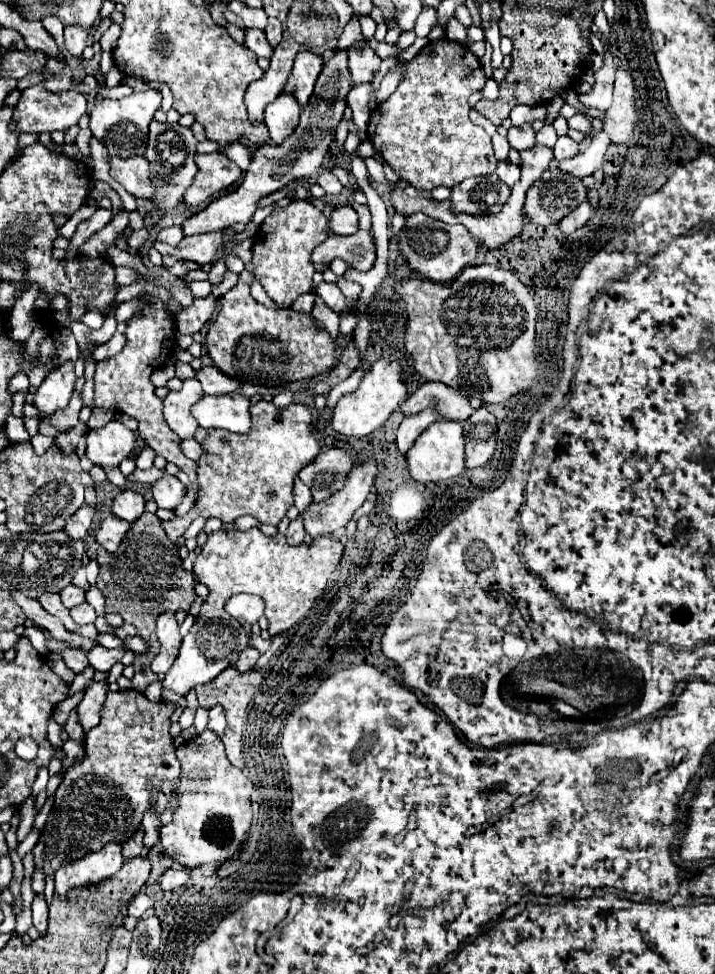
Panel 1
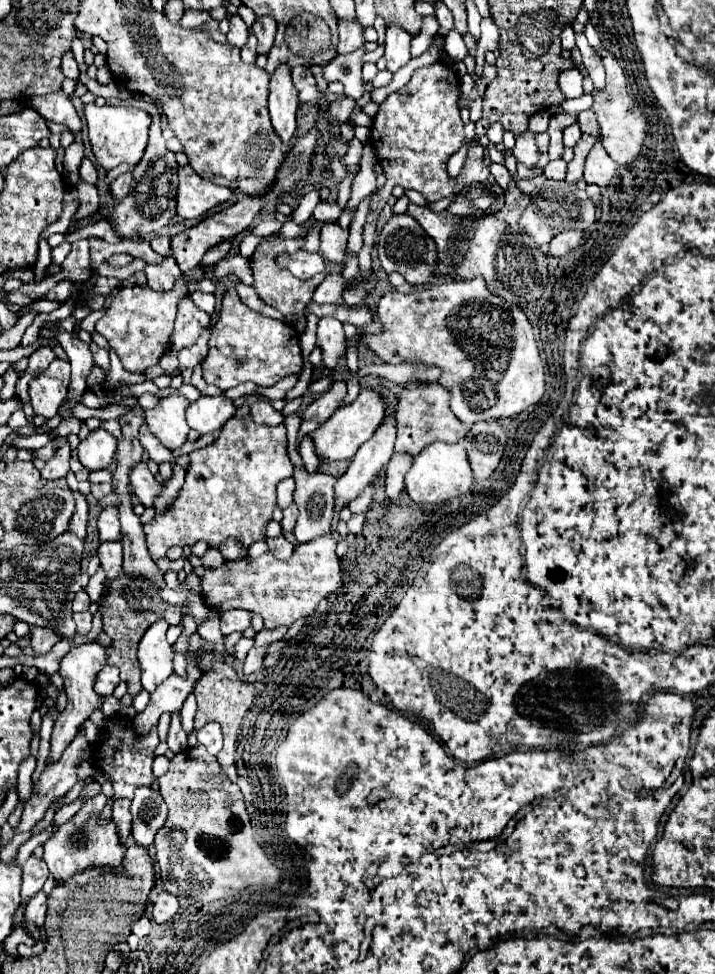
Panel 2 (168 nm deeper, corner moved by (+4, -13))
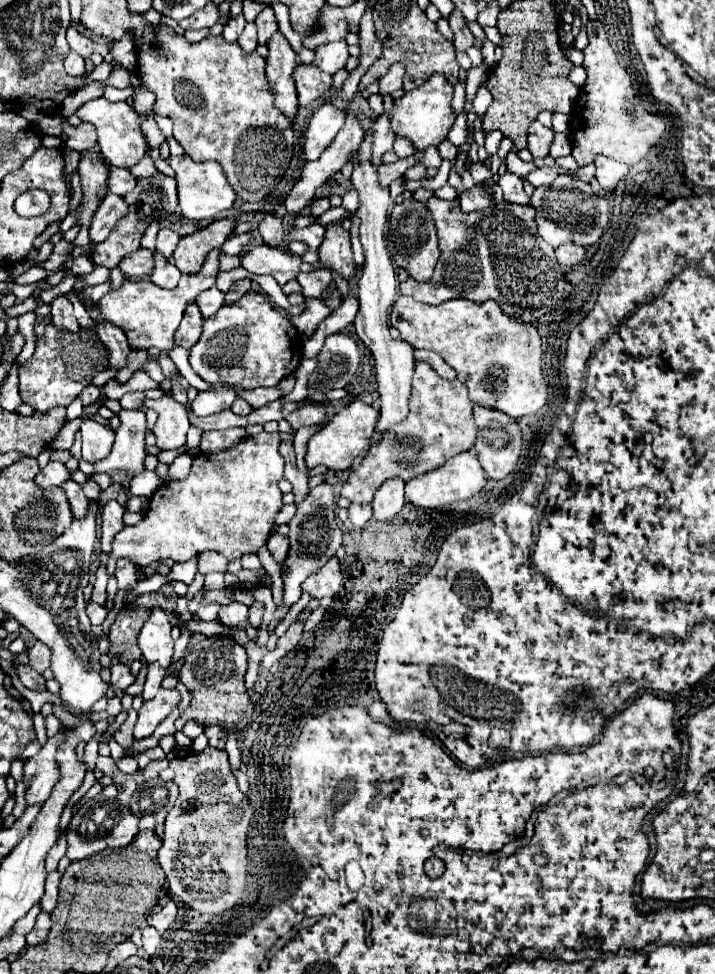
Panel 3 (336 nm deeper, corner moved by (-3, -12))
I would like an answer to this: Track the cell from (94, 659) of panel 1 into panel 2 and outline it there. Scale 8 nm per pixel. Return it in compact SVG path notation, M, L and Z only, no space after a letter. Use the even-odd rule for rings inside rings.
M105 666L97 676L95 692L101 696L111 696L117 684L119 684L119 670L115 666Z

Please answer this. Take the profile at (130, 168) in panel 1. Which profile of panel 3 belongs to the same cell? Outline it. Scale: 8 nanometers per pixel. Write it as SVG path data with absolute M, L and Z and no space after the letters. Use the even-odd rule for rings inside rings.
M110 167L110 175L108 175L108 187L114 195L124 197L126 193L130 193L136 187L136 177L128 171L128 169L118 169L118 167Z

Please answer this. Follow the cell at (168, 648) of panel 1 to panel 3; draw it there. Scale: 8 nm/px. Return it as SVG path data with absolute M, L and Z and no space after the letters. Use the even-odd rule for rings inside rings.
M152 609L150 619L144 623L138 635L138 647L148 663L160 663L160 667L168 669L172 661L172 647L174 641L170 637L170 619L164 609Z

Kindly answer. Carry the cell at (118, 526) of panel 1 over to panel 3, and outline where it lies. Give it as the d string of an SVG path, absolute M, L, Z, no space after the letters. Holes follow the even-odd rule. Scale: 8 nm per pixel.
M128 559L116 561L116 573L114 577L118 579L118 589L132 589L136 587L136 565Z

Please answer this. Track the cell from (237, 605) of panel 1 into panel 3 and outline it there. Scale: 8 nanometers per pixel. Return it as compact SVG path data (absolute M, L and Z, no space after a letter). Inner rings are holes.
M232 601L230 605L226 605L226 607L220 609L218 619L220 619L226 627L236 627L238 623L242 623L242 621L248 619L248 607L246 607L244 603Z

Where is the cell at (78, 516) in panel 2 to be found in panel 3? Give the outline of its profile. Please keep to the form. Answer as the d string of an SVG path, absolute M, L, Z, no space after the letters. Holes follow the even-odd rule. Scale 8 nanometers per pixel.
M66 481L64 487L62 487L68 495L68 501L70 501L70 507L72 507L72 513L76 519L88 515L88 505L90 505L90 499L82 493L82 487L76 483L76 481Z

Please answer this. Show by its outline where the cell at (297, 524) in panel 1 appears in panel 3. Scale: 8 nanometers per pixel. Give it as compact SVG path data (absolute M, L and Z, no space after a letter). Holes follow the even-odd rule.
M272 533L268 539L268 549L278 563L284 563L284 559L288 557L288 551L290 551L290 541L288 541L288 537L282 536L280 533Z

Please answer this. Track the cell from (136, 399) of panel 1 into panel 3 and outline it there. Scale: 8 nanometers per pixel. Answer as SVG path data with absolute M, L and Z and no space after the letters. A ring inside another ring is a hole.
M214 249L200 273L192 275L182 275L180 285L166 291L158 285L152 285L152 281L124 281L124 285L118 291L106 293L98 303L96 311L104 317L104 321L118 325L126 337L132 349L158 349L158 351L170 351L174 347L174 333L182 321L182 315L190 303L196 301L196 297L204 291L210 289L216 281L218 275L218 255L220 249Z

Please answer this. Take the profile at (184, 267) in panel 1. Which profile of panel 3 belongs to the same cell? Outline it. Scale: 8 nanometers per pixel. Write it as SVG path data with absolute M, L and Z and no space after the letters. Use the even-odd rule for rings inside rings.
M154 253L154 271L150 275L150 281L164 287L164 289L172 289L178 285L180 279L180 269L176 269L176 265L164 257L162 253Z

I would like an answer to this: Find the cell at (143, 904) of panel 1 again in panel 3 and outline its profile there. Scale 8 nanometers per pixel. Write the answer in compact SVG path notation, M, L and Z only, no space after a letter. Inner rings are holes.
M144 927L142 929L142 943L144 943L144 949L148 951L148 955L154 955L158 945L160 945L160 935L154 927Z

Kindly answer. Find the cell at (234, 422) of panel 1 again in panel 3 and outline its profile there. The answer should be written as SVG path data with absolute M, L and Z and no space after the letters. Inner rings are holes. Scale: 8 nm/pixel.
M208 389L208 391L200 391L198 397L192 401L192 411L198 417L206 417L206 415L214 415L220 413L224 409L230 409L232 403L236 399L236 393L232 389Z

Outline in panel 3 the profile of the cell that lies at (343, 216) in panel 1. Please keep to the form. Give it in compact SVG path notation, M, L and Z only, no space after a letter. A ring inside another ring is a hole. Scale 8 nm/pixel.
M332 223L326 227L326 235L318 249L318 255L320 255L320 265L332 267L344 279L350 279L356 271L350 249L350 233L344 231L340 223Z

